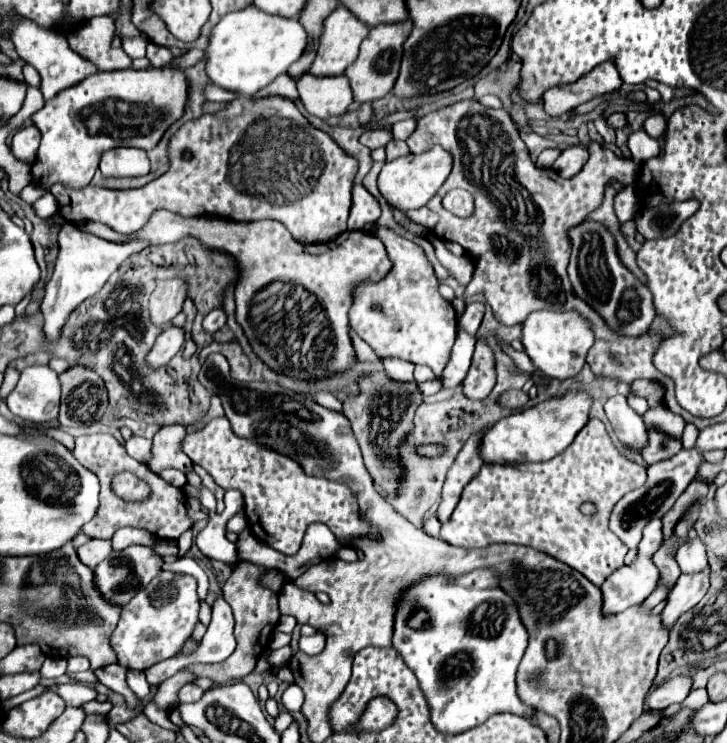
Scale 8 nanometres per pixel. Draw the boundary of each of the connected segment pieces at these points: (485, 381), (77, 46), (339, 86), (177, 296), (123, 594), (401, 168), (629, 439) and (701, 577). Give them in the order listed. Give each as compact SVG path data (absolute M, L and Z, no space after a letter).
M486 339L476 343L476 351L472 357L470 371L462 381L462 391L468 399L482 401L486 399L496 385L496 369L494 369L494 351L488 347Z
M94 17L76 33L70 33L68 43L72 51L96 63L100 71L128 69L132 65L132 59L122 49L112 49L114 35L114 17Z
M306 73L298 79L298 93L306 111L320 119L346 113L348 105L354 101L346 75L316 77Z
M184 279L158 281L150 297L152 323L168 327L170 321L182 311L186 295L188 295L188 283Z
M132 545L126 547L124 551L112 551L108 555L108 559L104 559L102 563L98 563L94 567L94 575L96 575L96 589L100 591L100 595L104 595L104 599L108 599L110 603L116 605L126 605L132 595L136 595L140 589L144 589L160 571L162 567L162 557L158 557L152 547L142 547L142 545Z
M432 147L424 153L418 155L410 153L406 157L398 157L396 161L384 163L378 177L378 189L382 197L390 203L390 207L410 211L410 209L424 207L436 195L442 183L448 179L450 171L452 171L452 155L442 147Z
M614 395L606 401L604 405L606 409L606 417L614 427L614 433L618 435L618 439L632 451L642 451L644 443L646 443L646 427L642 423L642 417L632 411L632 407L628 407L626 397L624 395Z
M710 567L692 575L680 575L680 579L676 581L676 585L668 595L668 605L662 611L664 625L670 629L682 613L690 611L706 595L708 587L710 587Z

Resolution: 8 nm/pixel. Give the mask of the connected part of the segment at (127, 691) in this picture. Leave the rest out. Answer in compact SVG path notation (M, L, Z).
M115 663L101 667L94 673L101 684L116 693L121 693L131 710L138 706L138 699L126 682L126 669Z

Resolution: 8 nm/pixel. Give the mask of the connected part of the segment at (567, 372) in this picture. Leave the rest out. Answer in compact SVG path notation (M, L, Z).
M534 311L524 321L522 329L522 343L532 359L532 363L552 379L570 379L580 373L580 369L586 363L588 349L594 345L594 331L592 325L588 325L588 319L584 319L576 311Z

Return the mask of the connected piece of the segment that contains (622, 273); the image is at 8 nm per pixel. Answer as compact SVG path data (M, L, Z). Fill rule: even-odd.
M582 221L568 231L572 255L568 263L568 277L572 281L574 293L584 299L594 311L602 315L610 329L624 335L642 335L648 331L656 317L656 309L652 303L652 293L648 287L640 283L640 279L622 265L616 241L612 233L600 221Z

